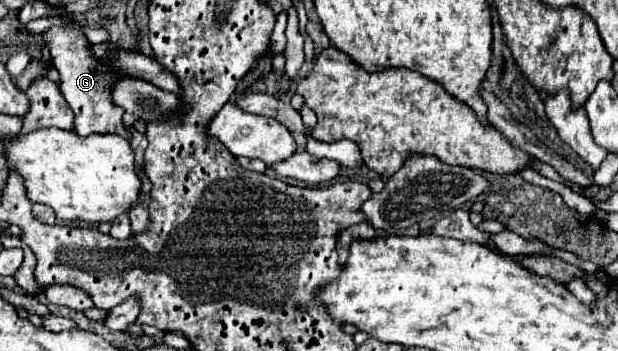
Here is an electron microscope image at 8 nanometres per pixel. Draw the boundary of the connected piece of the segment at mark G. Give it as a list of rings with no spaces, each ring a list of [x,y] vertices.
[[[65,20],[65,22],[69,22],[71,28],[51,26],[45,32],[45,42],[51,50],[53,66],[61,74],[61,92],[75,116],[73,132],[77,132],[79,136],[89,136],[89,134],[119,134],[121,136],[123,110],[111,104],[111,84],[115,82],[113,68],[109,68],[109,64],[91,56],[89,42],[81,32],[79,22],[75,20]]]

